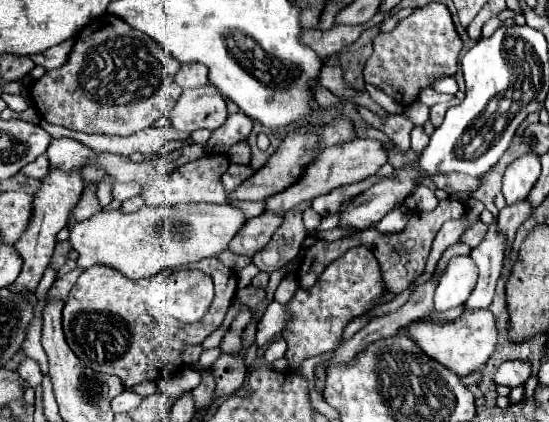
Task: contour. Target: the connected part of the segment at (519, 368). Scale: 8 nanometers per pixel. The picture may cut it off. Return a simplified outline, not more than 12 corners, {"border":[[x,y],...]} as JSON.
{"border":[[505,361],[493,381],[517,387],[531,375],[529,361]]}

